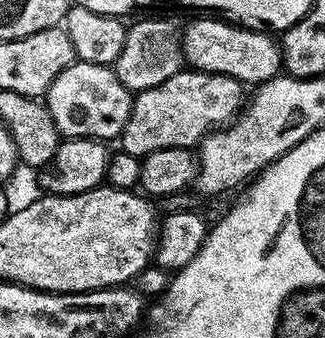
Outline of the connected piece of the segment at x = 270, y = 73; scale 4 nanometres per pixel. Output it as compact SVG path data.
M222 17L198 18L202 19L192 20L180 31L182 57L193 70L227 75L244 85L263 83L283 70L282 49L273 34L262 29L244 27Z

